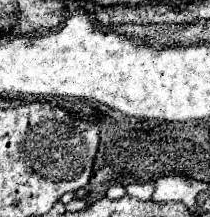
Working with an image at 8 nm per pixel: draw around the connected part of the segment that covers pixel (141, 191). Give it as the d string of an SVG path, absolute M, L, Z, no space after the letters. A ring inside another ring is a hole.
M138 182L138 184L130 184L128 188L130 196L136 196L138 200L150 200L154 194L154 182Z

